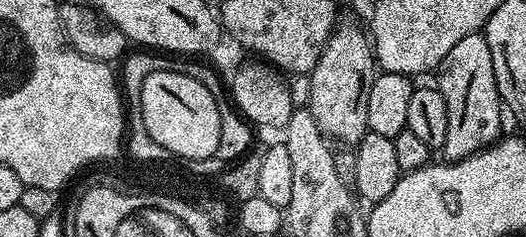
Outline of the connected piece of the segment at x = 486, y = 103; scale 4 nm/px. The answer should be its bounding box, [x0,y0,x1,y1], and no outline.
[437,32,505,164]

